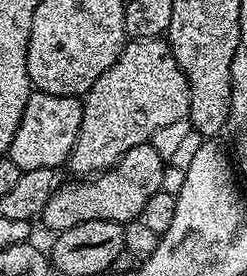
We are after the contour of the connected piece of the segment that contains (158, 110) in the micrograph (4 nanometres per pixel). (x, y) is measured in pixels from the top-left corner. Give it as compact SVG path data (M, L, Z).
M160 37L142 41L130 40L121 53L121 58L111 63L111 67L107 67L107 71L103 71L103 75L99 75L88 93L84 94L83 108L85 114L81 120L77 142L67 162L67 169L73 175L96 175L112 169L120 157L131 151L131 147L152 142L153 136L160 129L169 129L176 121L184 122L189 116L189 84L168 40Z

